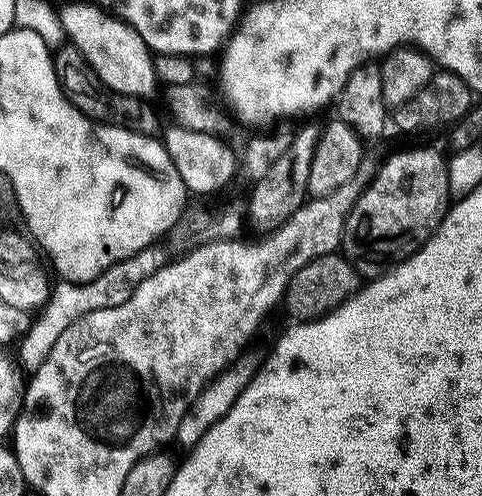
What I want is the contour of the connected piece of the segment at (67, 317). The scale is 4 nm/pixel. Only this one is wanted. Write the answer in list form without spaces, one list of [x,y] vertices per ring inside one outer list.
[[[158,244],[146,246],[140,252],[125,258],[124,261],[112,264],[103,274],[96,276],[90,282],[59,281],[51,289],[45,306],[31,321],[30,329],[25,331],[20,339],[22,347],[19,348],[17,357],[20,359],[21,365],[37,368],[46,359],[48,352],[52,352],[56,340],[60,340],[60,336],[64,336],[64,332],[70,325],[78,318],[83,318],[88,312],[96,312],[104,308],[116,308],[120,304],[124,304],[124,300],[128,300],[132,296],[134,289],[145,278],[155,274],[164,265],[160,247],[161,245]]]

